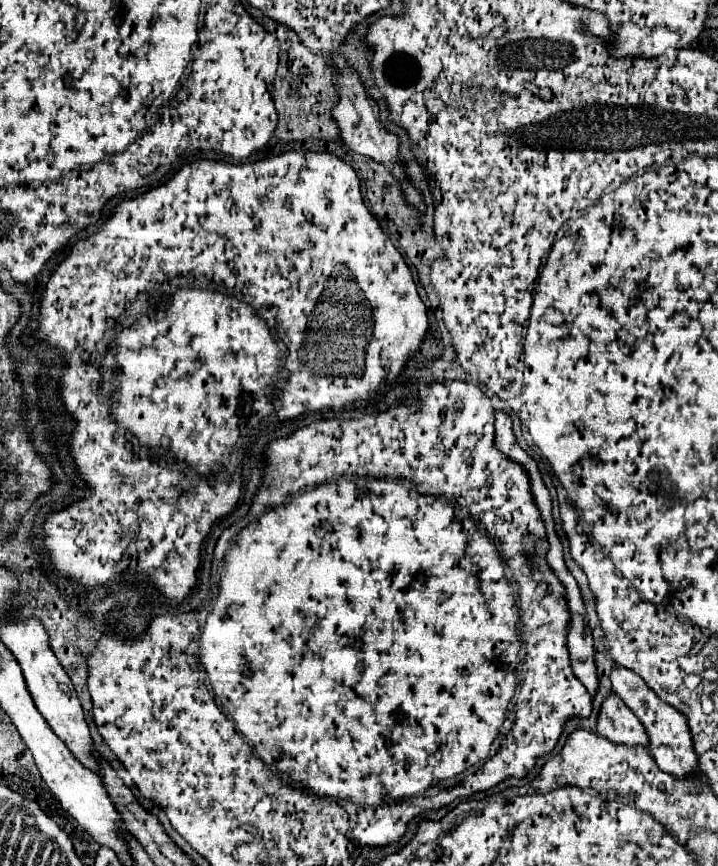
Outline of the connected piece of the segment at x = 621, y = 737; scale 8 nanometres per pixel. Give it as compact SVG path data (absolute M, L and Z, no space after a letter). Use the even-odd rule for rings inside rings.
M615 693L605 697L601 703L597 733L613 743L645 745L645 729L641 729L641 723L633 717L633 711Z

